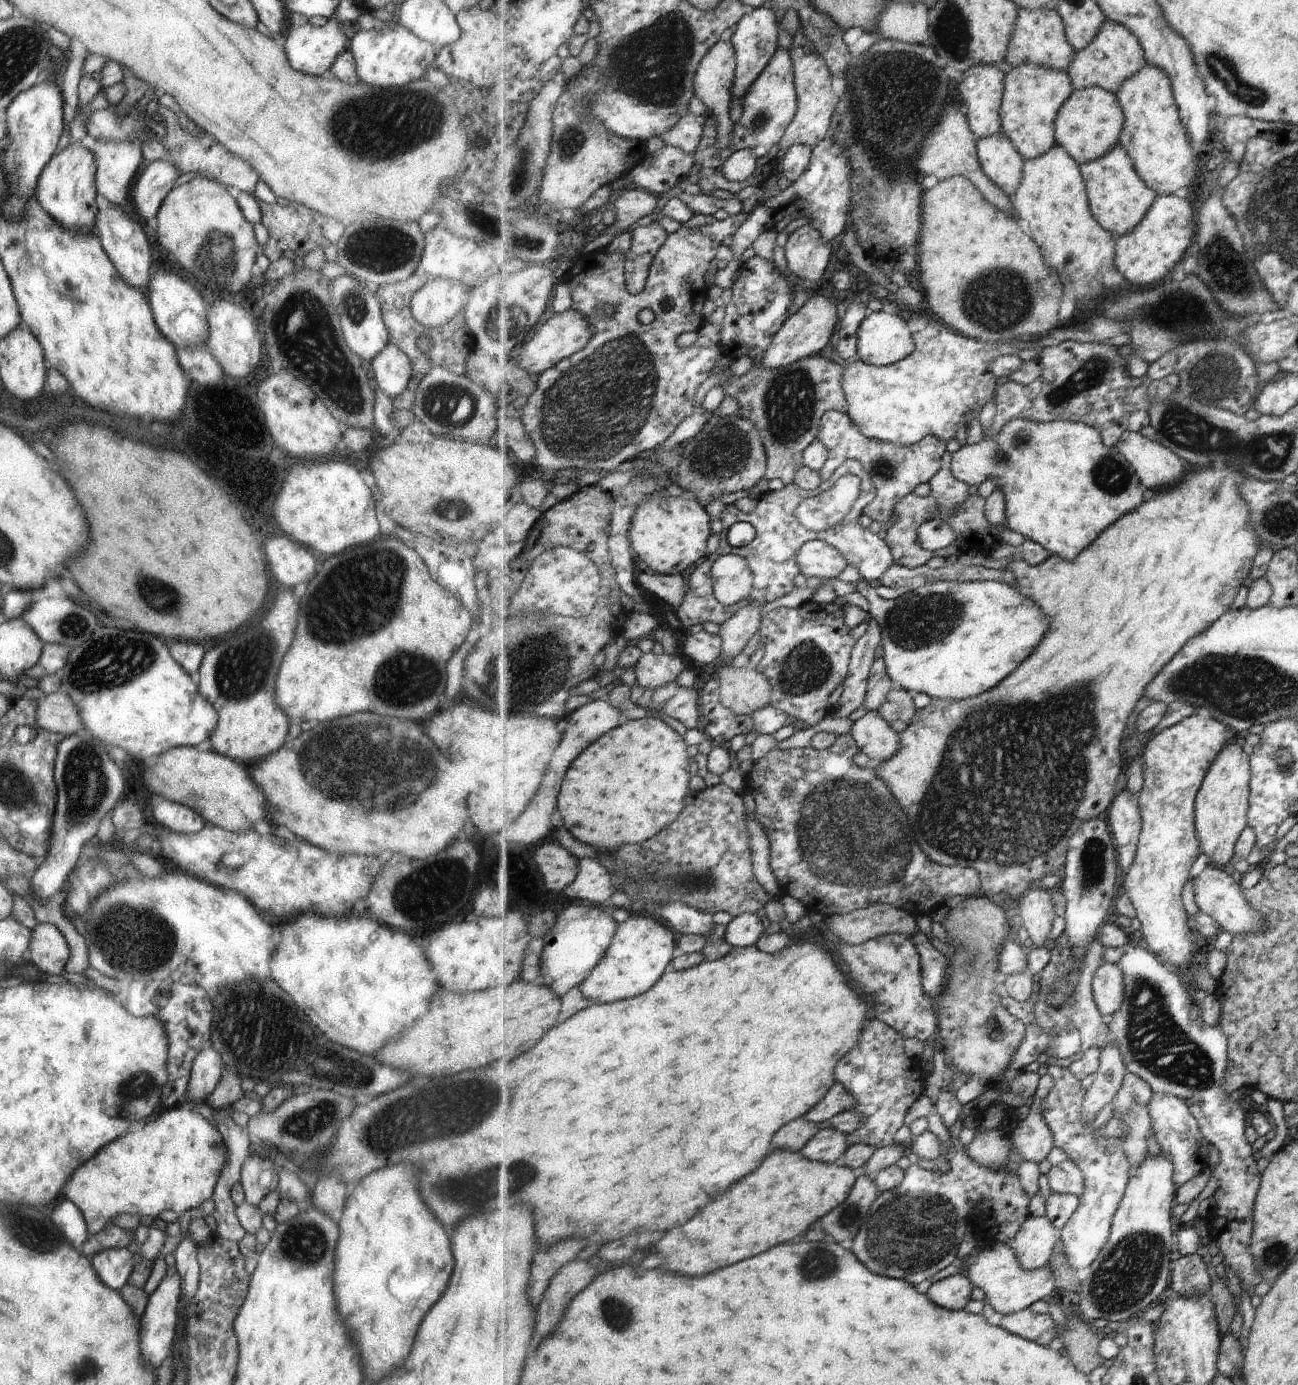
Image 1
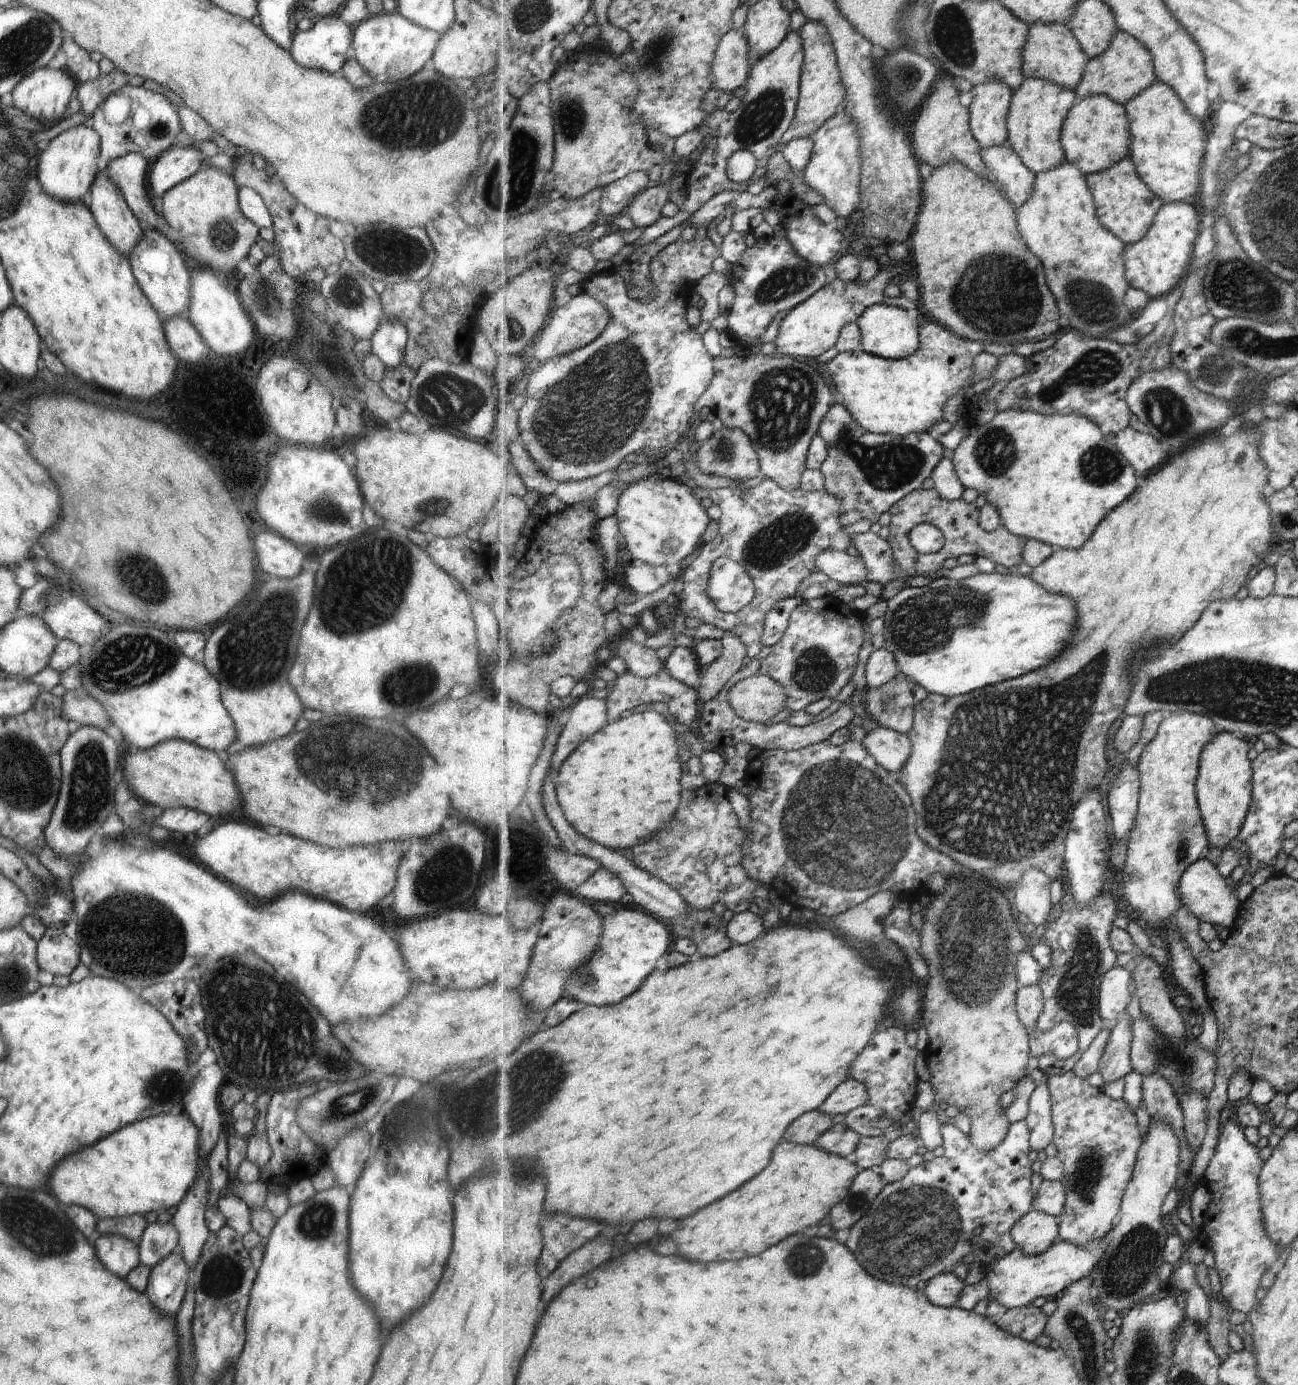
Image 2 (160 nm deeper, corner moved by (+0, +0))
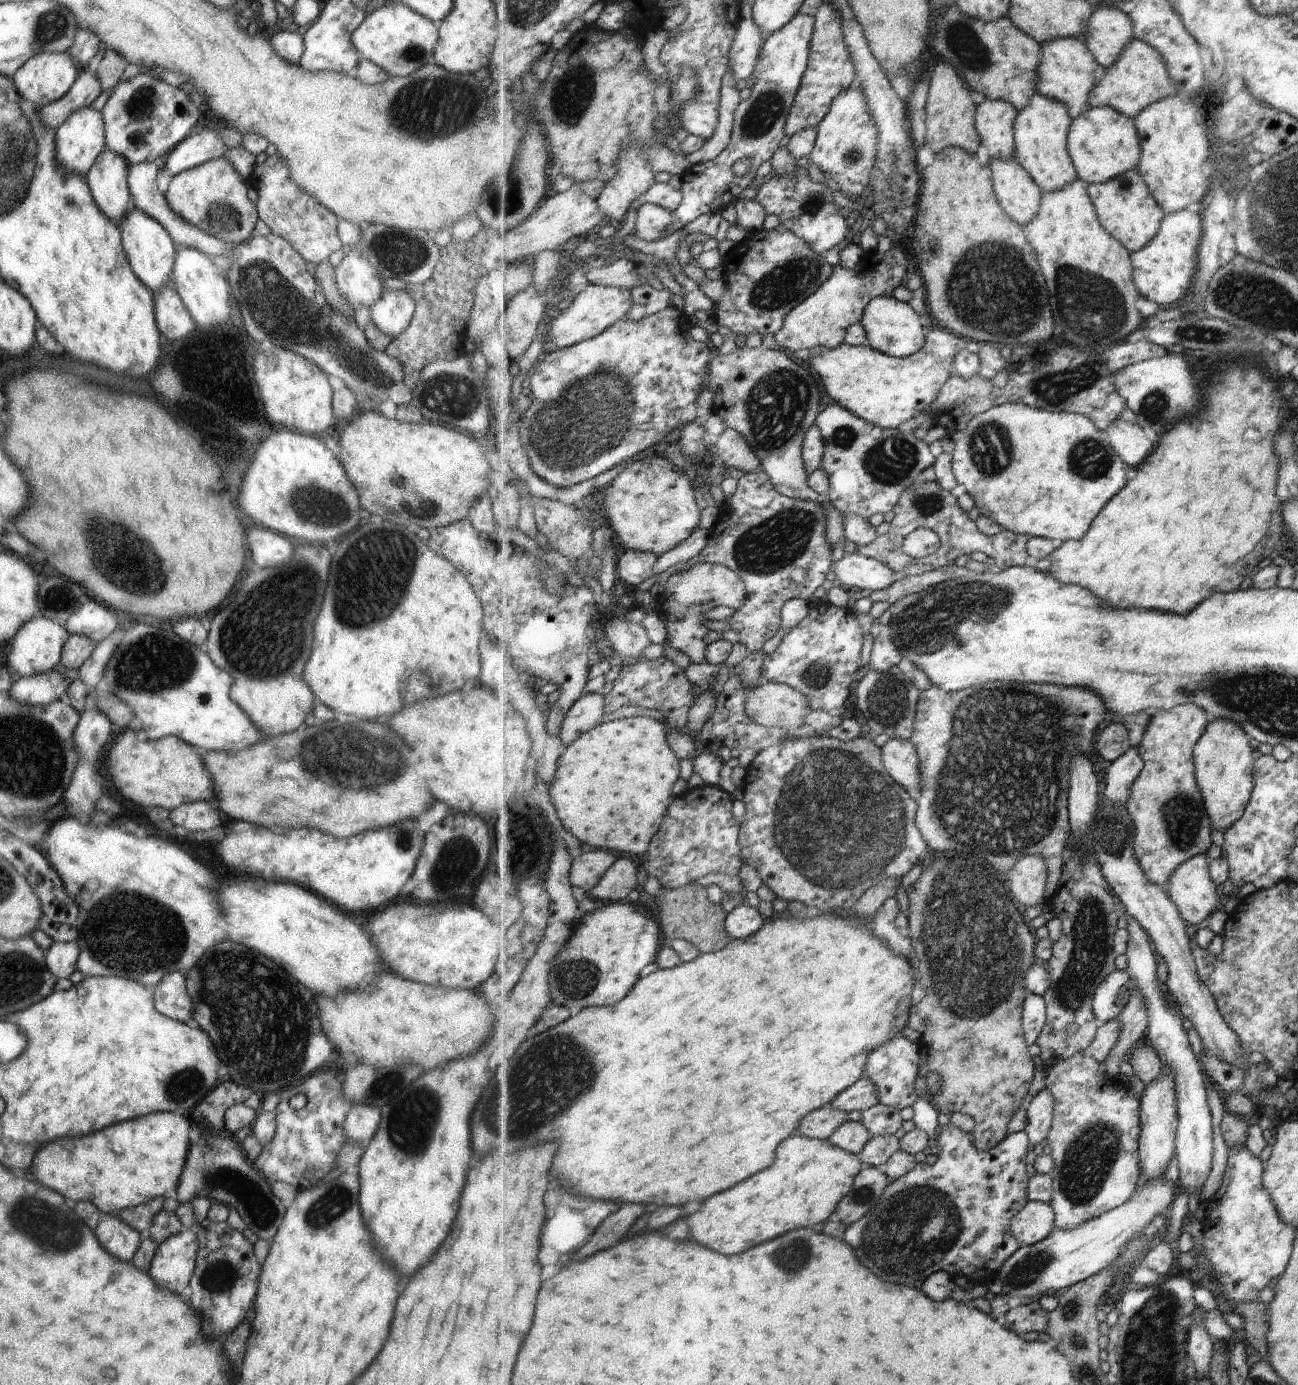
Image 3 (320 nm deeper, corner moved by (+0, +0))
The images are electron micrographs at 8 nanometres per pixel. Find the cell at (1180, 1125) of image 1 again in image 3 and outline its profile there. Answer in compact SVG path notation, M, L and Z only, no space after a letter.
M1144 1041L1135 1048L1128 1058L1134 1068L1134 1072L1146 1084L1159 1079L1162 1073L1166 1073L1165 1062L1157 1053L1157 1050L1148 1041Z

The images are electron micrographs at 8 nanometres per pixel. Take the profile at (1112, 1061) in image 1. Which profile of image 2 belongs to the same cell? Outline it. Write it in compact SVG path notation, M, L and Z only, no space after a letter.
M1122 1013L1113 1024L1113 1033L1107 1051L1102 1059L1100 1074L1106 1083L1116 1082L1122 1076L1128 1078L1135 1070L1133 1065L1135 1019L1129 1013Z

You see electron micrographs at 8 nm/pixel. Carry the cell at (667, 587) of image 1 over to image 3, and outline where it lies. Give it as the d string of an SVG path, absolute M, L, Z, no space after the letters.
M626 548L616 566L617 577L631 589L637 589L639 584L646 582L654 575L654 568L660 556L651 552L642 552Z

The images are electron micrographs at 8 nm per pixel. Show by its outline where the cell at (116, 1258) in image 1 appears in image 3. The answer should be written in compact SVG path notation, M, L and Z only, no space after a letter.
M104 1214L94 1231L99 1242L111 1255L126 1262L132 1260L143 1238L143 1234L116 1214Z

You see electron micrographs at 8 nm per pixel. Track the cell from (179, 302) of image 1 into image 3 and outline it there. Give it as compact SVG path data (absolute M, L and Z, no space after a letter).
M133 206L121 220L120 230L122 244L135 275L152 292L170 285L171 279L169 276L173 271L176 250L168 231L156 219L136 206Z

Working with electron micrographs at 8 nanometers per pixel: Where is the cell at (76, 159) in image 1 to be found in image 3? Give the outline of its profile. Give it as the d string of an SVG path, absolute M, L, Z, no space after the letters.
M92 105L74 111L57 128L55 134L55 159L68 171L84 176L97 156L106 148L103 114Z

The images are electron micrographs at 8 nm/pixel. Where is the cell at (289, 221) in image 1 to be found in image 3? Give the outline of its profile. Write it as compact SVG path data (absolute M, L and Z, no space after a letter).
M278 152L263 163L256 164L246 183L258 193L256 204L259 218L271 228L272 233L288 240L310 268L316 268L319 262L328 259L332 252L343 245L337 233L340 220L335 212L328 210L303 188L299 188L291 179L286 159Z

